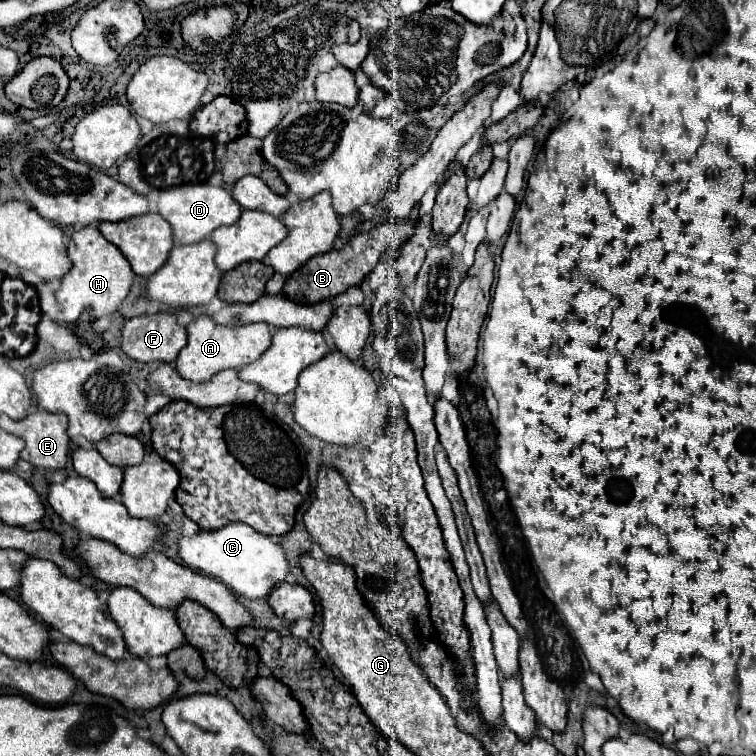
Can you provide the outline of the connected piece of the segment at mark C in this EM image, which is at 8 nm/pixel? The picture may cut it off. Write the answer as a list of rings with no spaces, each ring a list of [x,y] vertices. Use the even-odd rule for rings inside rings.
[[[230,523],[216,531],[200,531],[192,537],[180,537],[178,557],[190,569],[224,583],[232,593],[246,599],[266,597],[272,587],[278,581],[284,581],[288,575],[288,561],[284,549],[246,523]]]

